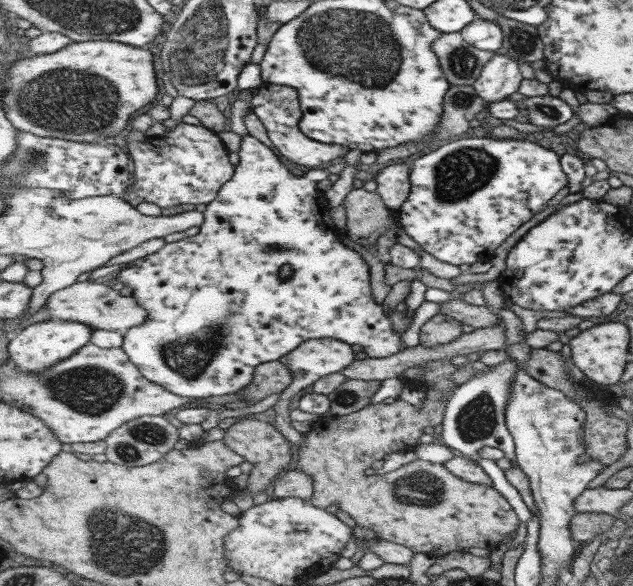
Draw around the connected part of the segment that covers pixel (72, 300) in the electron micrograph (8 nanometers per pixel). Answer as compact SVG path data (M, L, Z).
M82 281L54 292L47 300L47 309L52 317L59 319L83 322L89 324L94 330L106 329L126 332L129 328L140 326L148 318L149 312L139 305L135 296L122 296L110 286L94 282Z

